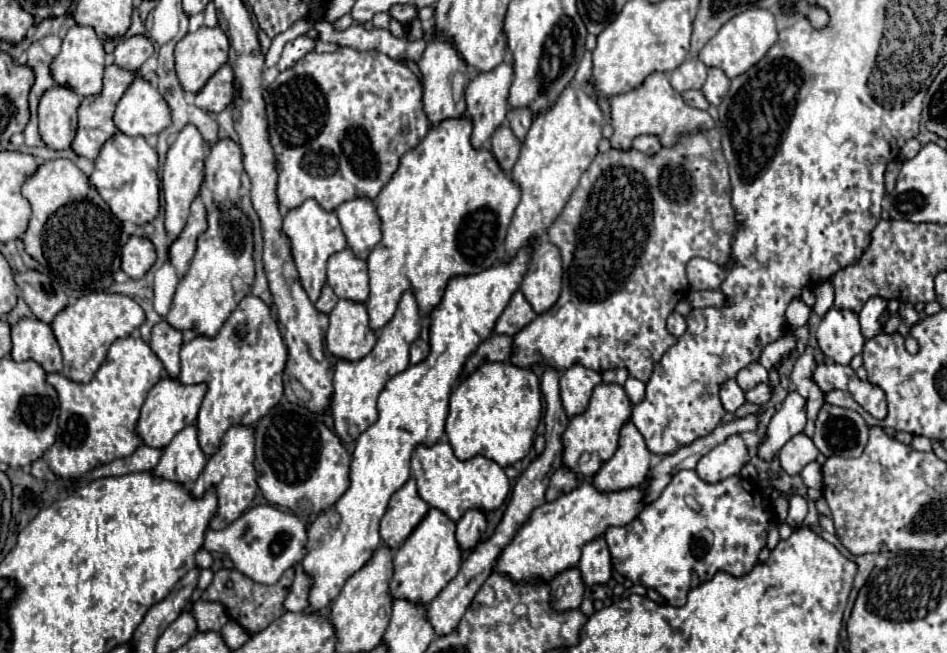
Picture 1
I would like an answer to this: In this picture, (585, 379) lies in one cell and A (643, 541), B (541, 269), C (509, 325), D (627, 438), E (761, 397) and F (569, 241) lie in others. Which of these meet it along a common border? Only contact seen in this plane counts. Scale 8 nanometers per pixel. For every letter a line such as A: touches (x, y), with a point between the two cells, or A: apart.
A: apart
B: apart
C: apart
D: apart
E: apart
F: touches (582, 365)

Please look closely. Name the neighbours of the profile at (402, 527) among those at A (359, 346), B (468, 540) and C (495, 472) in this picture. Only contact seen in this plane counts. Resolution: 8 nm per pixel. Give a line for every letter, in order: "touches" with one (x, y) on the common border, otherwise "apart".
A: apart
B: apart
C: touches (419, 492)

